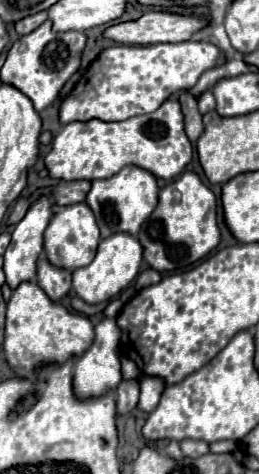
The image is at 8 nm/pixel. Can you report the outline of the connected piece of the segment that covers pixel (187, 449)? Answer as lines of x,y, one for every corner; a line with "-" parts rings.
188,438
188,440
182,440
182,442
180,442
180,450
182,450
184,456
196,458
196,456
208,454
208,444
202,442
202,440
190,440
190,438

